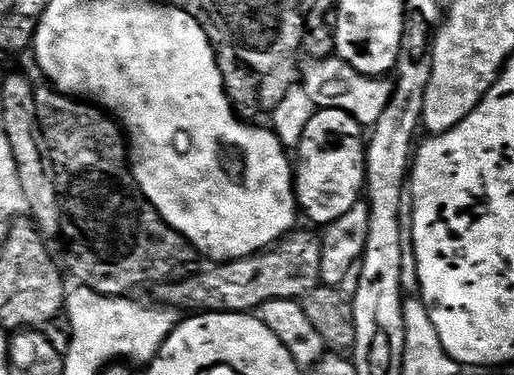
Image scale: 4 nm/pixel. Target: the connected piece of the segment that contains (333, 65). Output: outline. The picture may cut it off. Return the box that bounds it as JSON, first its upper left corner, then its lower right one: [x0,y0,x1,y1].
[300,57,394,129]

